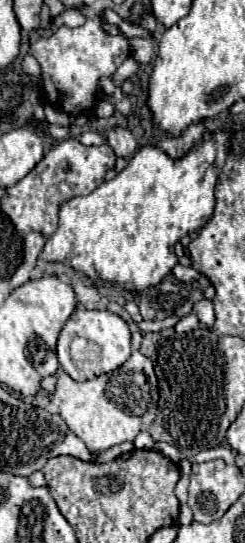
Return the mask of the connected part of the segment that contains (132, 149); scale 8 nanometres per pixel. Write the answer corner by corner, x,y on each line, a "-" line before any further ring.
111,128
107,134
107,144
115,150
117,156
131,158
137,152
137,142
127,128

